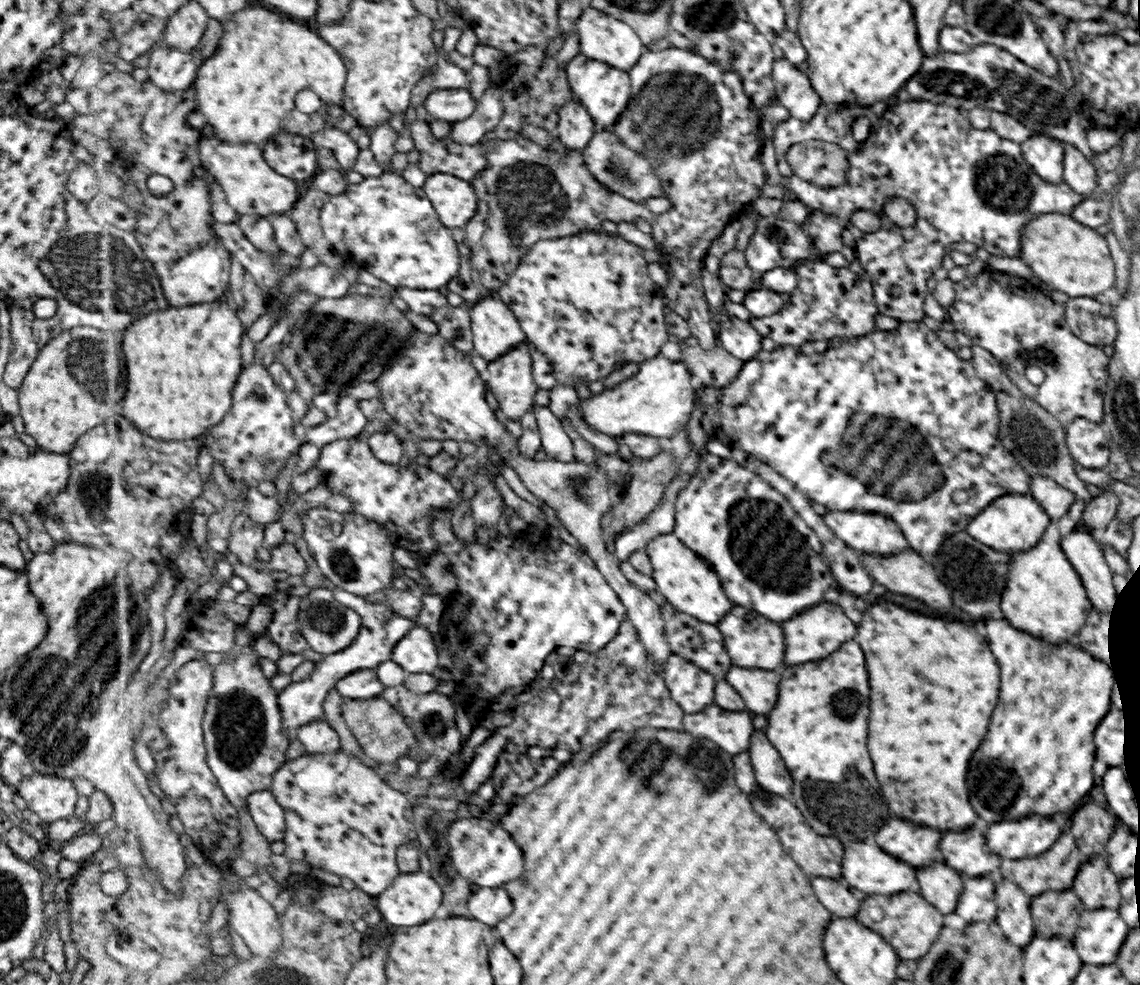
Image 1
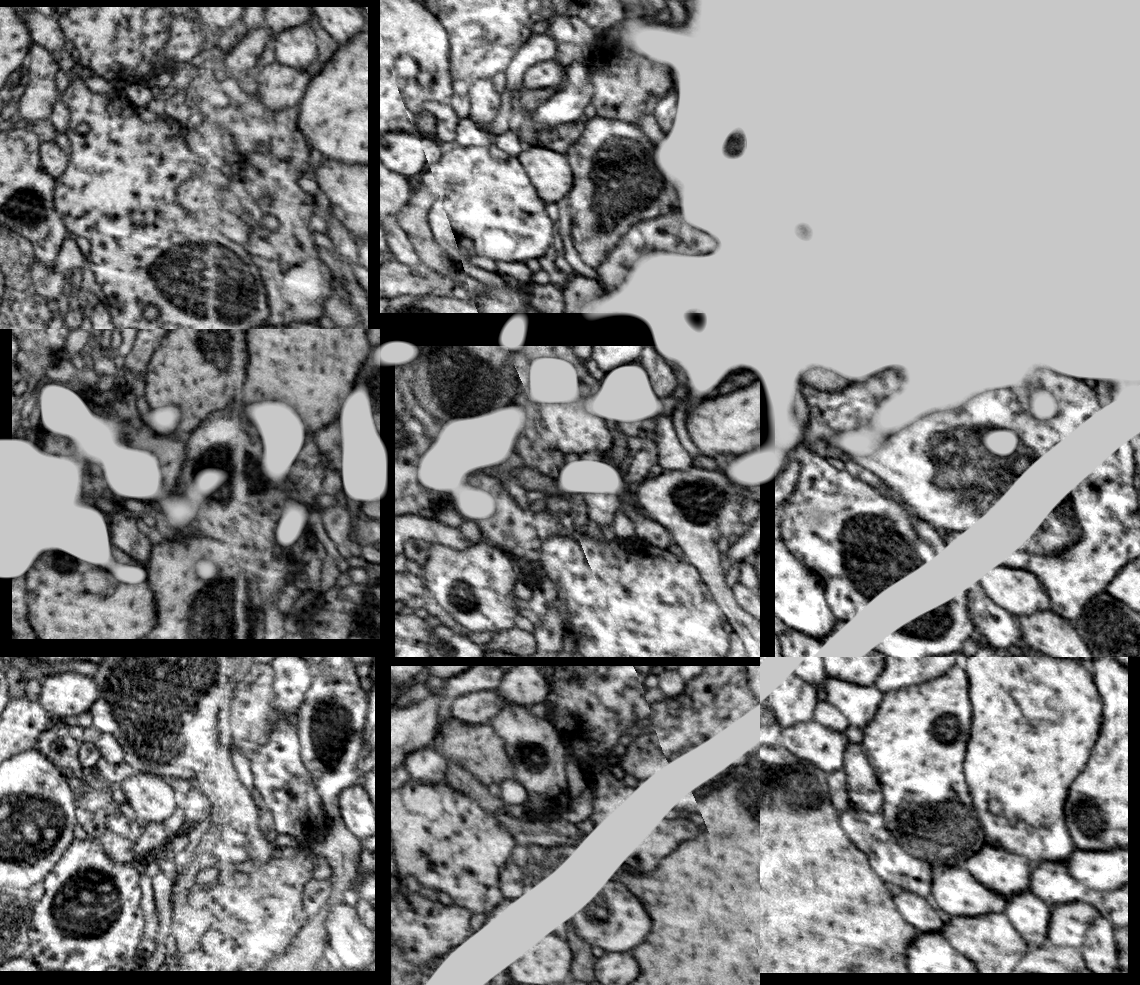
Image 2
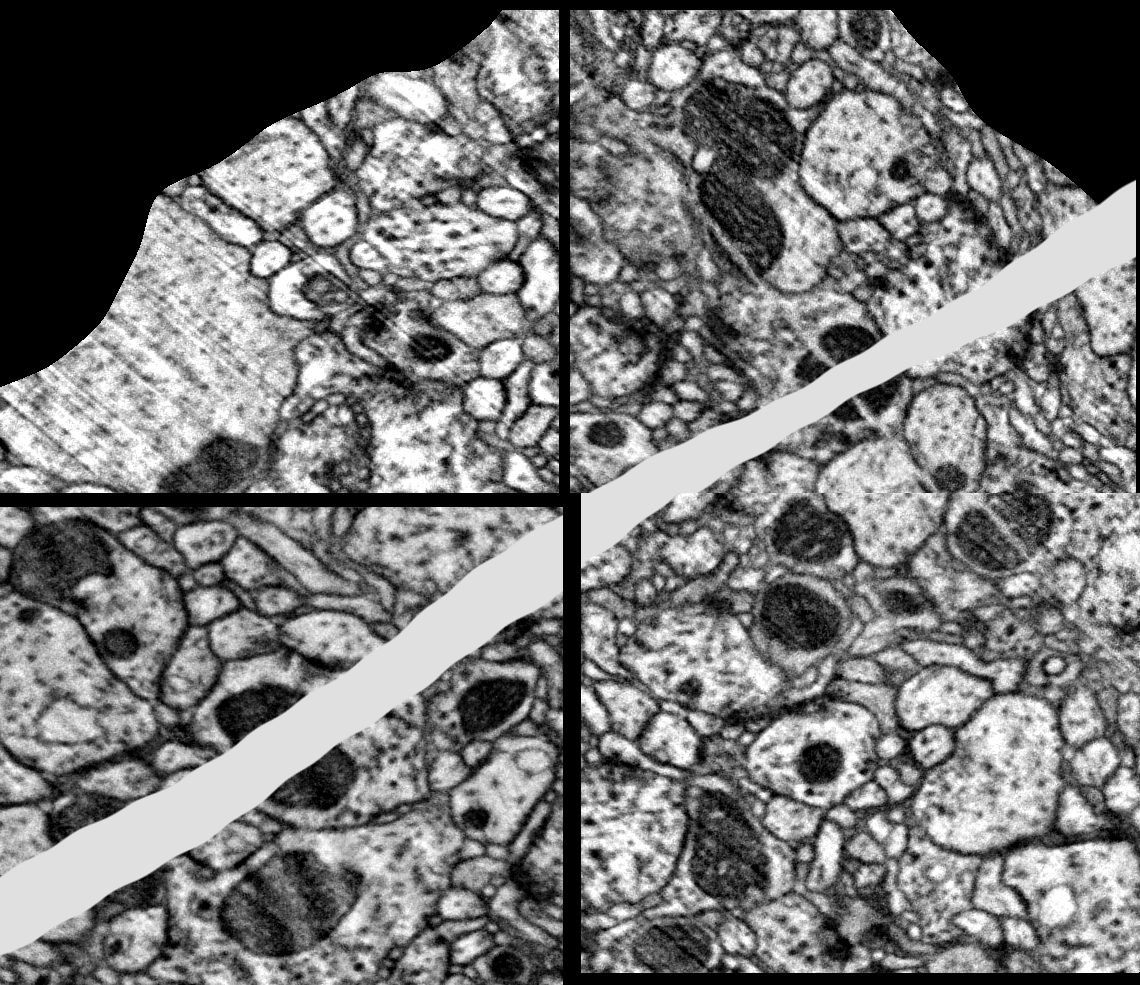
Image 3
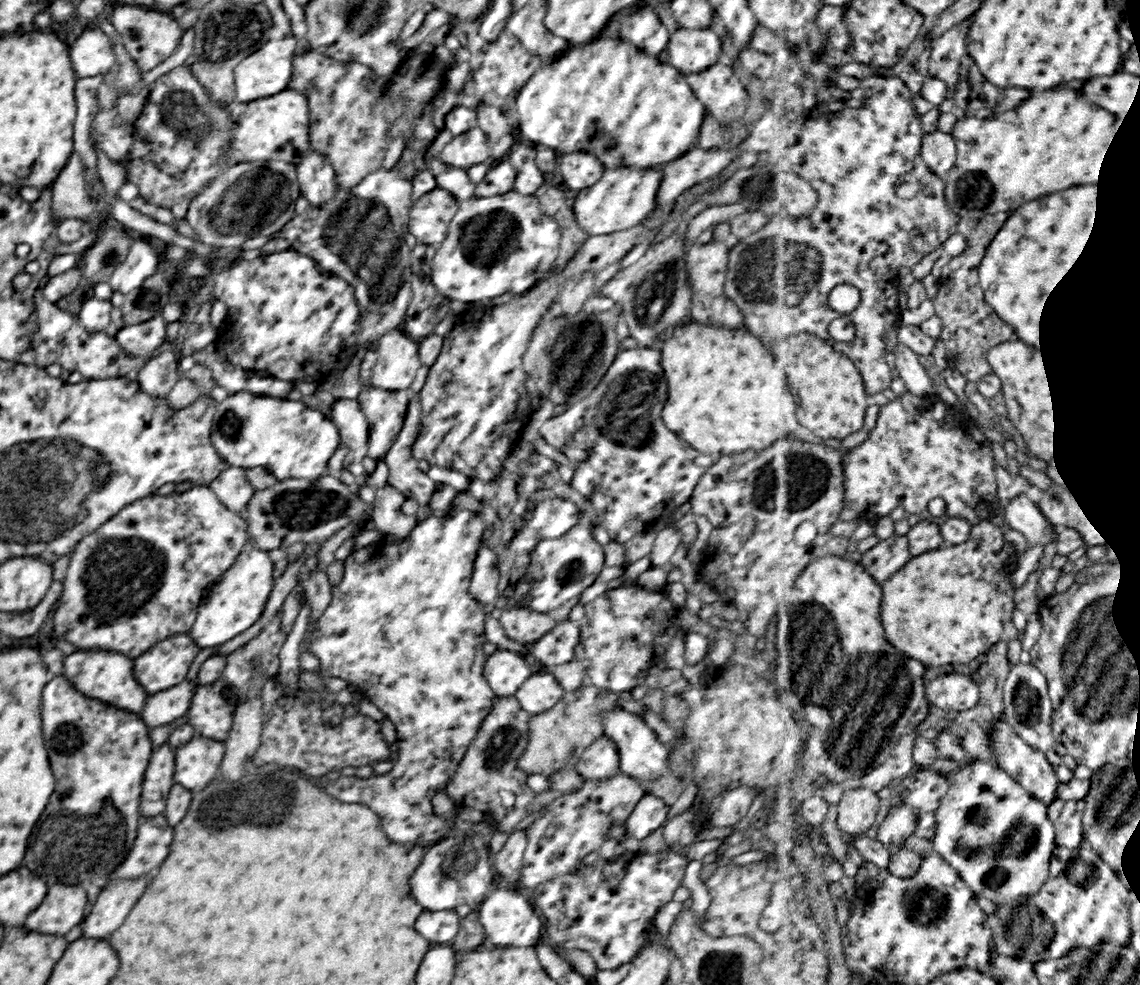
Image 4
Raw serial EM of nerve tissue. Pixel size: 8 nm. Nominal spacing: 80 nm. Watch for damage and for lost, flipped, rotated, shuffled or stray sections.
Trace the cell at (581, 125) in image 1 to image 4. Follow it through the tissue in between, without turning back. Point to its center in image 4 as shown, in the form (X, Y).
(315, 182)

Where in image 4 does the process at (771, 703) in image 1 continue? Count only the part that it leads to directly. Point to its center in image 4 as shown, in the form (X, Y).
(166, 706)

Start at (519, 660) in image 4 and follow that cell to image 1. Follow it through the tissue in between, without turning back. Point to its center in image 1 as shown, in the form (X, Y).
(417, 653)

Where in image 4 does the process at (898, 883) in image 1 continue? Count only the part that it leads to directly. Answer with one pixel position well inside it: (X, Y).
(62, 910)

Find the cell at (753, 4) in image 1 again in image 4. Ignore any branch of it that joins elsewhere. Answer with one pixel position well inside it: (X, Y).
(93, 54)

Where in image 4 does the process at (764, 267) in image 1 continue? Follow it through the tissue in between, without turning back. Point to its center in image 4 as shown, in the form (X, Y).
(141, 260)

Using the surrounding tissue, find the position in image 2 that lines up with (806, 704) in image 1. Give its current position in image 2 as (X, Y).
(908, 726)

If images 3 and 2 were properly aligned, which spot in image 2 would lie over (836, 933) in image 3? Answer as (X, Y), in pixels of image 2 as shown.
(590, 57)

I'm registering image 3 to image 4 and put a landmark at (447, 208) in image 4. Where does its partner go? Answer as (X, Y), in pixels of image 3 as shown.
(809, 814)

